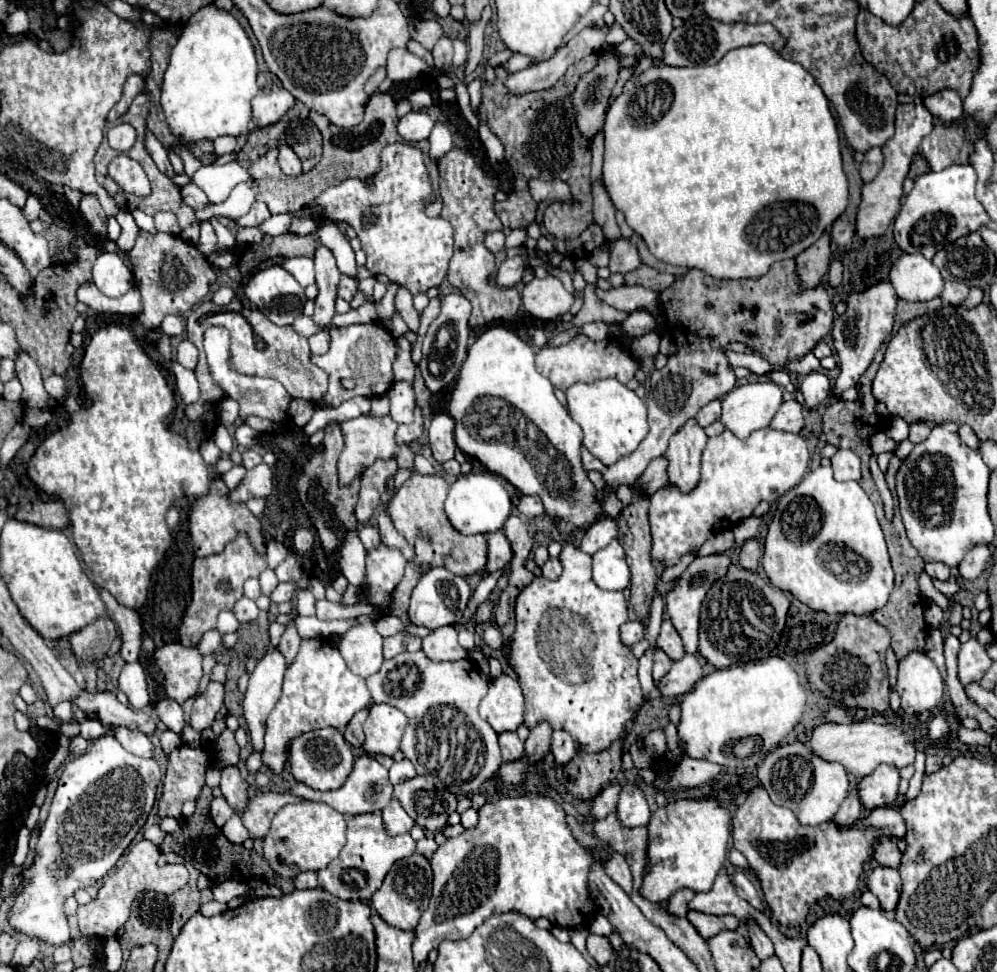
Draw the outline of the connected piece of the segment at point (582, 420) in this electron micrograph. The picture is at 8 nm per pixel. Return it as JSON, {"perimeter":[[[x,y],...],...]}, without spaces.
{"perimeter":[[[600,379],[594,383],[576,383],[566,391],[570,417],[582,427],[584,447],[604,465],[616,463],[620,457],[636,451],[648,435],[646,403],[616,379]]]}

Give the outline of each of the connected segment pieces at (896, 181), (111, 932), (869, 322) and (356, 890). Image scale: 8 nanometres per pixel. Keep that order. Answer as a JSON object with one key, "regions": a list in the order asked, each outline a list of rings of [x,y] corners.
{"regions":[[[[914,103],[898,105],[898,109],[896,109],[896,135],[882,147],[884,167],[876,175],[876,179],[870,181],[870,183],[864,183],[864,189],[862,189],[862,203],[860,203],[860,209],[858,209],[856,231],[864,239],[880,237],[888,229],[888,225],[894,219],[896,211],[900,209],[902,181],[904,181],[904,177],[910,169],[910,161],[916,155],[920,141],[932,131],[932,127],[934,127],[932,121],[934,121],[934,117],[924,105],[914,105]]],[[[140,839],[132,842],[117,864],[102,877],[102,887],[98,891],[98,897],[90,901],[88,905],[82,905],[78,909],[78,925],[82,935],[102,935],[102,937],[114,937],[116,931],[128,921],[132,901],[138,891],[153,889],[157,893],[171,895],[188,883],[188,871],[184,865],[158,865],[160,851],[154,843]]],[[[878,281],[862,291],[852,291],[848,295],[846,313],[840,315],[832,327],[832,339],[834,339],[838,359],[840,359],[840,375],[832,387],[834,397],[840,399],[846,389],[850,389],[858,383],[860,375],[872,363],[878,347],[886,341],[886,337],[890,337],[892,325],[894,325],[894,315],[896,315],[896,303],[898,303],[898,295],[890,281]]],[[[378,813],[354,815],[348,819],[346,845],[324,871],[318,871],[318,885],[338,899],[370,901],[372,895],[382,887],[382,881],[386,873],[392,869],[392,865],[414,853],[416,841],[410,837],[410,833],[388,835]]]]}

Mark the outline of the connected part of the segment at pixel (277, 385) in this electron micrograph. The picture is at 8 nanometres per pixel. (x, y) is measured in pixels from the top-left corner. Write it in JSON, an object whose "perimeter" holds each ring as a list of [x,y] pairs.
{"perimeter":[[[212,325],[206,329],[204,333],[204,351],[208,355],[208,365],[210,365],[210,373],[214,377],[214,381],[226,391],[228,397],[236,399],[240,403],[240,417],[248,417],[248,415],[256,415],[262,419],[270,419],[270,421],[284,421],[288,415],[288,407],[292,397],[288,395],[288,391],[284,389],[284,385],[272,377],[258,377],[258,375],[244,375],[238,373],[232,365],[230,365],[230,335],[226,327],[220,325]]]}

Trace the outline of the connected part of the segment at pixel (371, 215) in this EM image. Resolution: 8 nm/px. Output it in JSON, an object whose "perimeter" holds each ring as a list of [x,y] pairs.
{"perimeter":[[[392,143],[386,145],[382,151],[382,167],[380,171],[370,179],[346,179],[330,189],[326,189],[322,195],[318,195],[310,207],[316,211],[324,211],[324,215],[336,223],[348,223],[362,243],[362,249],[368,255],[366,267],[380,275],[384,273],[390,281],[396,281],[398,285],[406,287],[412,295],[426,293],[432,287],[440,287],[440,283],[446,277],[448,261],[454,251],[454,231],[452,225],[446,219],[432,219],[426,215],[426,205],[434,203],[434,189],[430,183],[428,167],[424,165],[424,155],[418,147],[410,143]]]}

